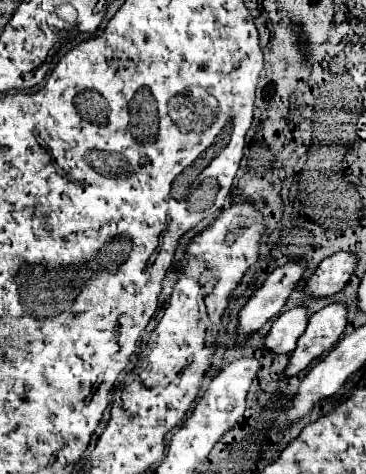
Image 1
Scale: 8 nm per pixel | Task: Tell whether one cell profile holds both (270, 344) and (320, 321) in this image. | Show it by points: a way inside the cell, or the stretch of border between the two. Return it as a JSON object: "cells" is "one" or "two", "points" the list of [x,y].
{"cells":"two","points":[[290,355],[297,347],[297,342],[302,339],[305,330],[307,330],[312,315]]}

